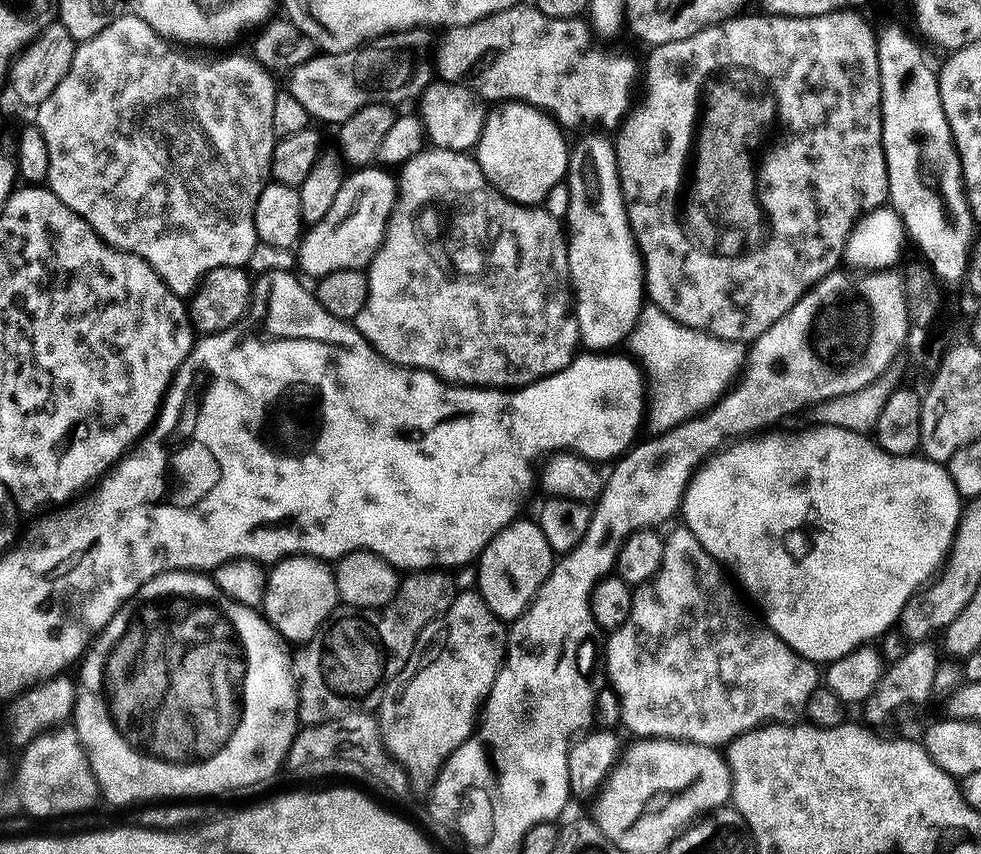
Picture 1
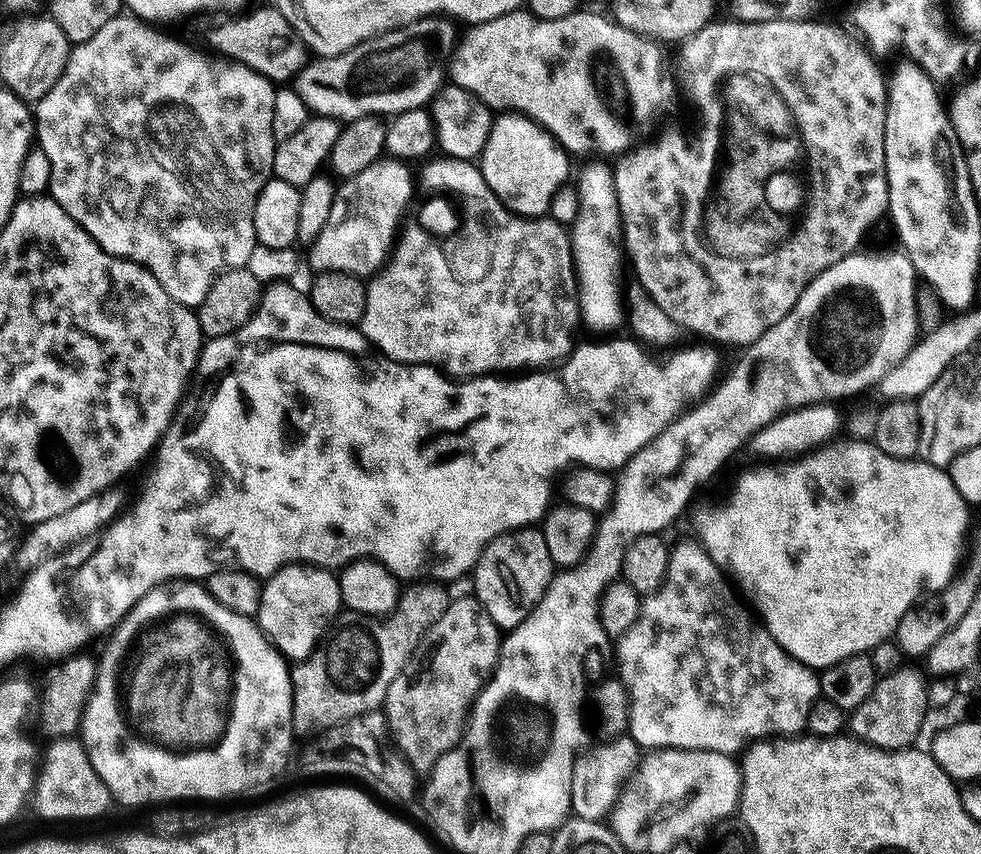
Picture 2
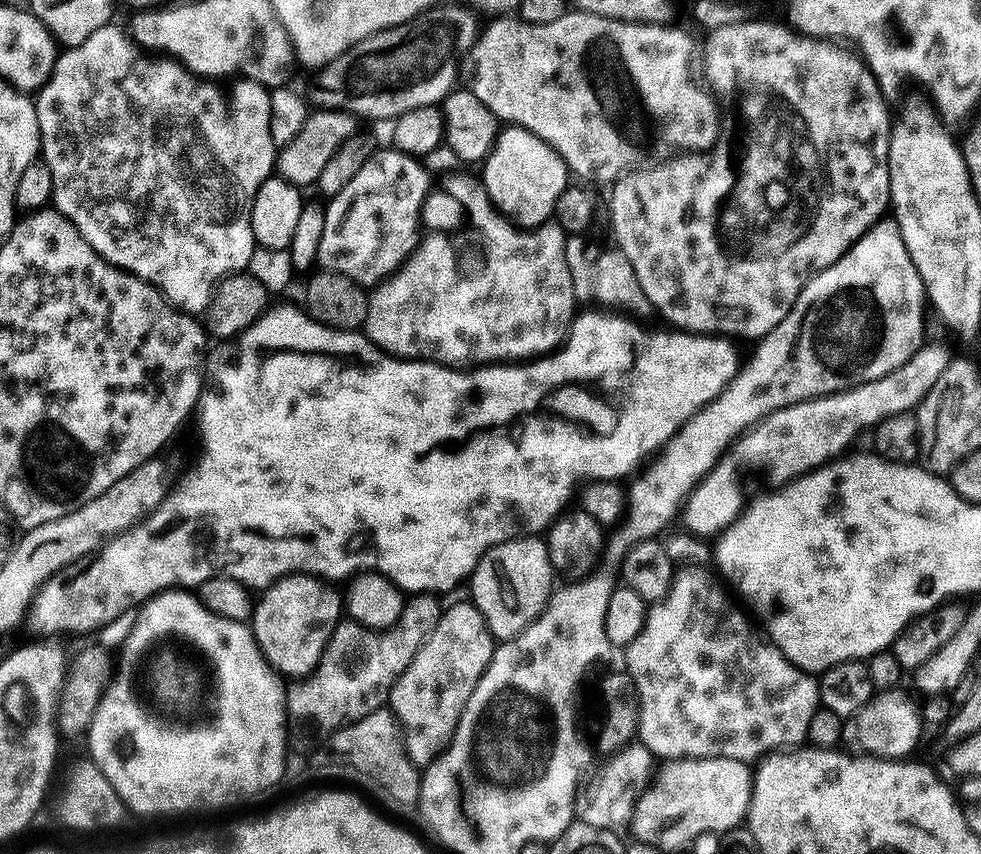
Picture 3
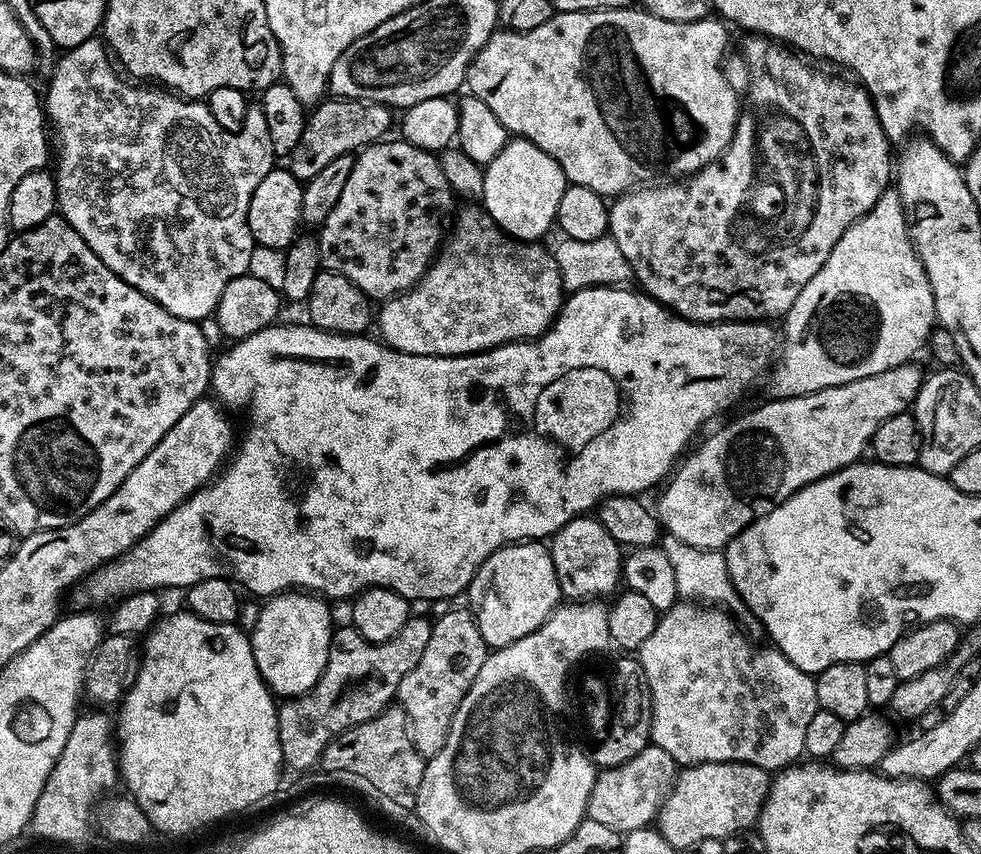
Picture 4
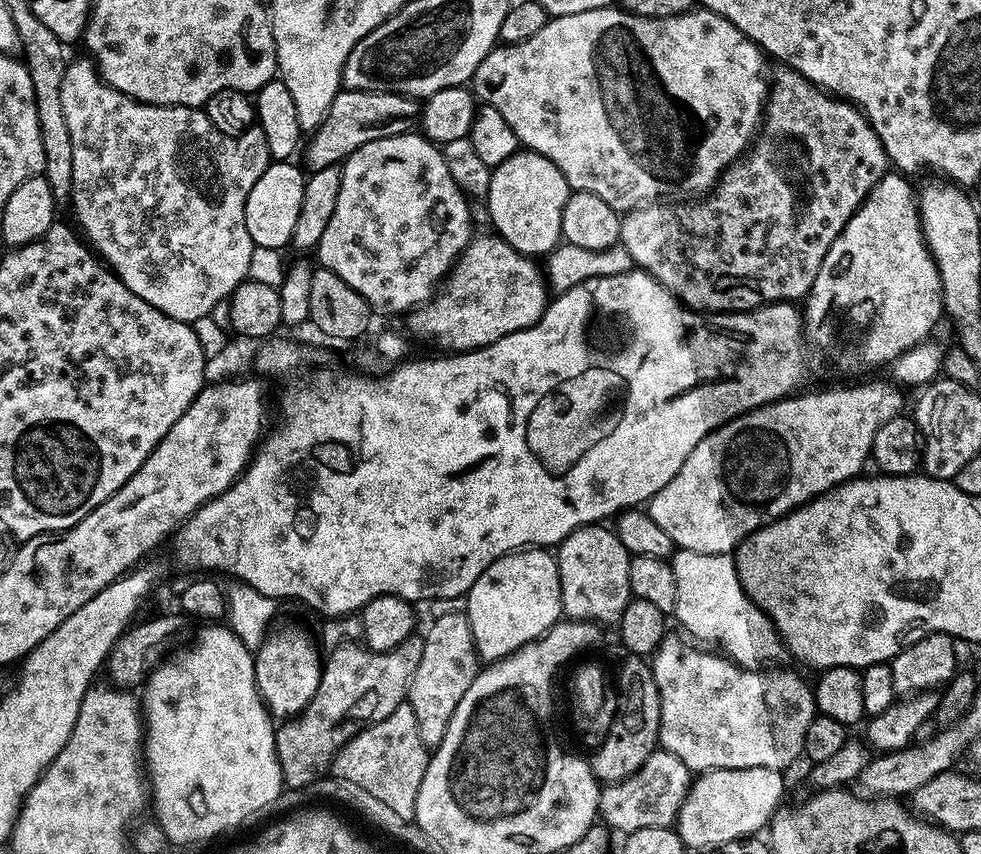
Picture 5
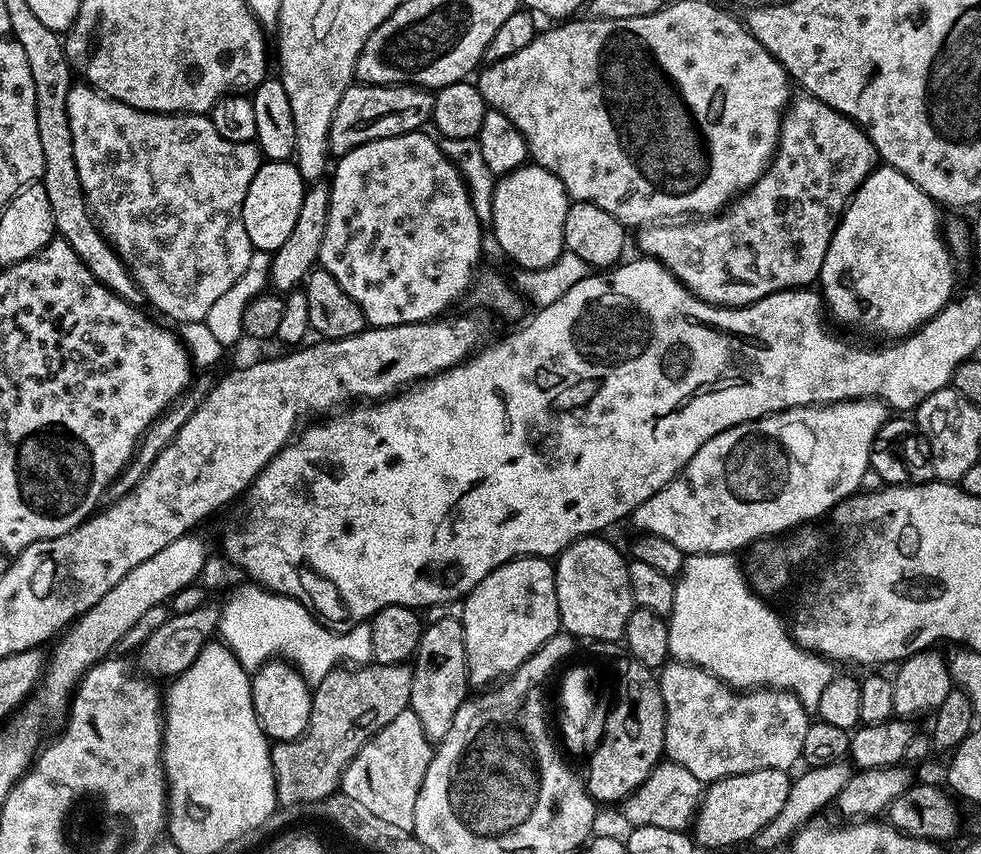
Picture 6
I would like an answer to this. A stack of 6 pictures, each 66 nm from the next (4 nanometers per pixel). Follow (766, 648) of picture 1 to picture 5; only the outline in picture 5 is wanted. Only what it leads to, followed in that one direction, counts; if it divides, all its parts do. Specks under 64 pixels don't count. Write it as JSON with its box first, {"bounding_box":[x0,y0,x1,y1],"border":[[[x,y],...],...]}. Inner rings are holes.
{"bounding_box":[650,634,817,774],"border":[[[672,634],[665,635],[663,642],[657,646],[650,660],[652,673],[654,674],[654,682],[658,686],[658,698],[660,699],[659,747],[663,749],[663,751],[677,756],[678,759],[688,767],[688,771],[693,774],[717,772],[718,770],[746,770],[747,768],[774,768],[777,770],[785,770],[784,768],[790,767],[796,759],[801,759],[804,751],[806,730],[810,730],[810,722],[813,716],[817,715],[816,697],[810,684],[807,684],[802,677],[795,676],[792,672],[768,672],[772,670],[737,668],[736,665],[723,654],[717,654],[712,650],[705,650],[700,646],[693,646],[691,643],[688,644],[683,644],[678,637],[672,636]]]}

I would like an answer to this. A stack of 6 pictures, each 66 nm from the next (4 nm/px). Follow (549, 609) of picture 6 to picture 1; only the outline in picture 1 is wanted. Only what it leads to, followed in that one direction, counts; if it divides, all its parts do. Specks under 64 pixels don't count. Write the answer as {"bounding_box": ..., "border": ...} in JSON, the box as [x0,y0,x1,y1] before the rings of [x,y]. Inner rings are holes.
{"bounding_box":[475,518,553,622],"border":[[[517,518],[493,536],[480,553],[475,565],[475,587],[494,615],[499,616],[501,621],[511,622],[518,619],[532,603],[542,582],[546,582],[552,573],[553,563],[552,547],[550,542],[546,542],[546,534],[542,534],[539,523],[535,519]]]}

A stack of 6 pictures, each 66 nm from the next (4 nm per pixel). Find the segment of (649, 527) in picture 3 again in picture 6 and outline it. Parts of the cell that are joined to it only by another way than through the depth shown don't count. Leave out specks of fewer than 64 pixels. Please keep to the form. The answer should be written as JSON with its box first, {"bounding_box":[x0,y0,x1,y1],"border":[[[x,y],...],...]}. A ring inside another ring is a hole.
{"bounding_box":[818,166,956,338],"border":[[[887,166],[873,168],[870,175],[860,184],[859,190],[848,201],[848,207],[844,209],[844,214],[840,218],[840,225],[838,225],[835,234],[832,236],[830,246],[826,250],[826,258],[822,262],[818,288],[822,293],[822,299],[830,316],[832,312],[833,318],[838,323],[849,324],[850,327],[857,328],[860,332],[869,332],[872,336],[888,336],[884,338],[910,336],[920,325],[935,318],[953,299],[952,291],[956,288],[956,268],[952,265],[954,257],[948,250],[946,236],[942,231],[942,220],[940,224],[940,216],[936,211],[938,211],[938,208],[934,201],[922,189],[914,186],[914,182],[910,182],[910,178],[906,178],[906,174]]]}

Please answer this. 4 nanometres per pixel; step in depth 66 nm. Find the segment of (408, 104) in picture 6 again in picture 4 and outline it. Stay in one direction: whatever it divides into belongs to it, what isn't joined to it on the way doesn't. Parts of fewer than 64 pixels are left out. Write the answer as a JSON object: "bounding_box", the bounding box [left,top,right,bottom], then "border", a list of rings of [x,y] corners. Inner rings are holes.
{"bounding_box":[286,98,394,182],"border":[[[335,98],[325,99],[315,105],[311,109],[310,115],[305,119],[302,138],[298,138],[298,146],[294,146],[292,155],[286,160],[288,171],[293,172],[301,182],[314,178],[314,174],[322,174],[322,170],[326,170],[326,166],[330,166],[330,162],[334,162],[334,158],[351,156],[367,148],[369,144],[383,141],[389,135],[387,132],[391,128],[393,131],[394,120],[392,124],[392,116],[394,116],[393,109],[384,104],[367,104],[357,100],[338,100]]]}

